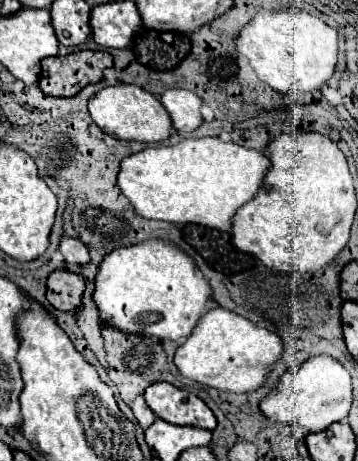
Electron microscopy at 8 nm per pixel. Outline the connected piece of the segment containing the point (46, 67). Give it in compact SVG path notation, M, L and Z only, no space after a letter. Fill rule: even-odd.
M74 52L68 56L44 58L40 88L48 96L76 96L84 86L102 80L102 72L112 66L108 52Z

